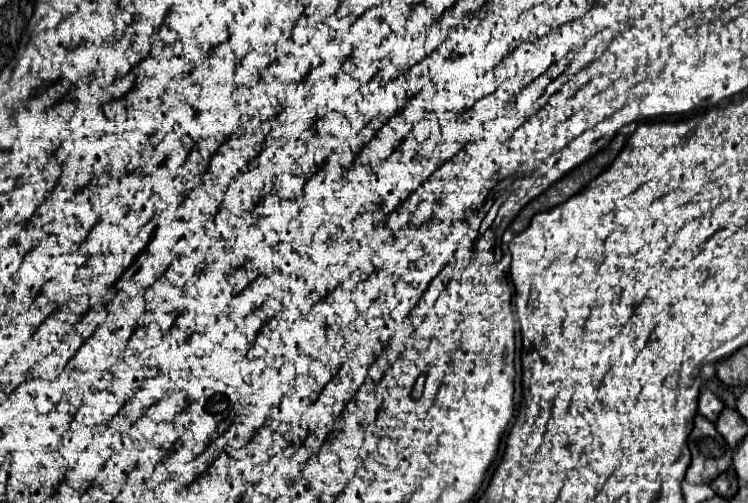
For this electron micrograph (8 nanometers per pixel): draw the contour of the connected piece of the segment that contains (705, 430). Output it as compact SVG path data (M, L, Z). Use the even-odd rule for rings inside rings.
M702 415L694 421L694 431L688 439L692 451L692 463L686 471L686 481L694 485L708 485L716 475L724 473L732 465L732 449Z

